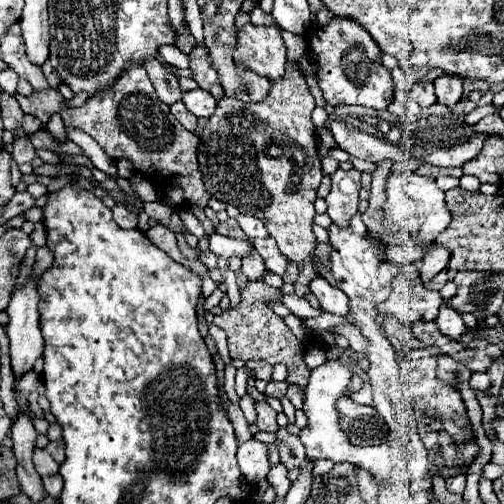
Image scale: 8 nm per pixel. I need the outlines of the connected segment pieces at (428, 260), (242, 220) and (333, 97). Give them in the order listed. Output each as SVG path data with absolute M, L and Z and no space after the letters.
M433 245L425 257L421 259L421 269L419 269L419 275L423 281L429 281L431 277L435 277L439 271L443 271L447 267L451 259L451 253L447 253L445 247L441 245Z
M239 215L239 217L237 217L237 223L239 223L239 227L245 231L245 235L247 235L249 239L257 239L257 237L267 237L267 235L269 235L267 229L265 229L265 225L263 225L257 217Z
M331 17L321 27L307 31L309 55L317 65L317 81L329 105L363 105L373 109L387 109L393 99L391 71L381 65L381 51L375 39L363 25L351 17Z

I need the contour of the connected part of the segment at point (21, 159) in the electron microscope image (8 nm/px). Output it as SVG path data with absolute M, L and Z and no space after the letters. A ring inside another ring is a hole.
M15 139L13 141L13 161L17 163L17 165L23 165L23 163L31 163L35 157L37 157L37 153L35 153L35 147L31 145L31 141L27 141L27 139Z

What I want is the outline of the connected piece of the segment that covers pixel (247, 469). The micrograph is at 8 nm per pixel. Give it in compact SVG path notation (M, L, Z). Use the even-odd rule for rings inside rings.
M249 439L237 451L241 475L245 479L251 479L253 485L257 485L261 479L265 479L267 473L269 473L269 469L271 469L269 449L271 449L271 445L265 445L265 443Z

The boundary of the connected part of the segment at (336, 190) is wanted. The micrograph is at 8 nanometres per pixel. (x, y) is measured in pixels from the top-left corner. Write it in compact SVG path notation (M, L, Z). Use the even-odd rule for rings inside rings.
M337 169L331 175L331 191L325 197L327 201L327 215L333 219L335 225L347 227L351 217L357 213L359 189L361 189L361 171L357 169Z

